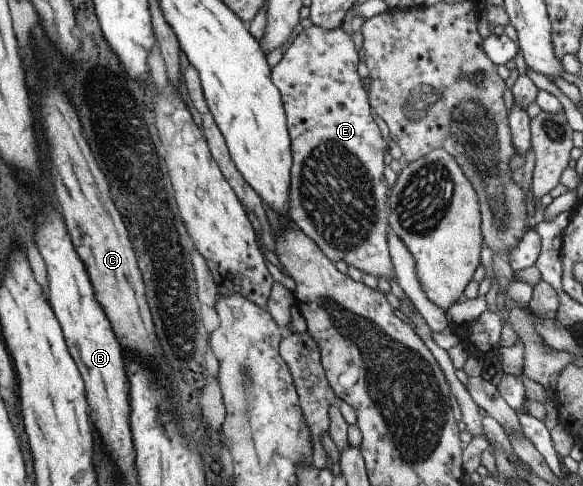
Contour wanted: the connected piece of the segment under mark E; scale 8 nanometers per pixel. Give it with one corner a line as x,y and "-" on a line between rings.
321,27
303,28
285,47
281,61
277,63
271,70
273,83
281,92
283,107
286,113
286,124
291,138
291,155
293,165
291,167
291,177
289,181
289,220
294,227
299,228
307,237
310,237
319,249
334,263
337,261
345,261
348,266
357,267
361,273
374,275
377,279
396,280
395,269
391,263
391,255
389,253
389,245
387,243
389,227
389,191
387,181
383,175
385,157
385,139
381,136
381,131
373,119
372,107
368,100
368,91
363,88
362,79
359,76
357,68
359,65
359,52
353,43
353,38
349,37
342,27
333,29
333,31
323,31

